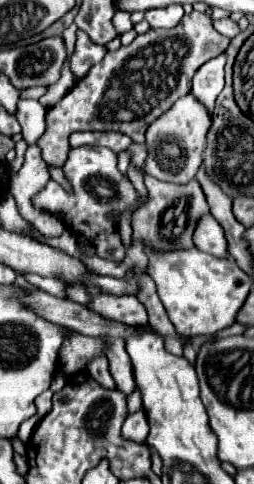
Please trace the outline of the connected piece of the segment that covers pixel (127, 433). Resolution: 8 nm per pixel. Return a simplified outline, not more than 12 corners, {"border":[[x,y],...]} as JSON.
{"border":[[146,412],[126,418],[122,438],[142,444],[148,436]]}

